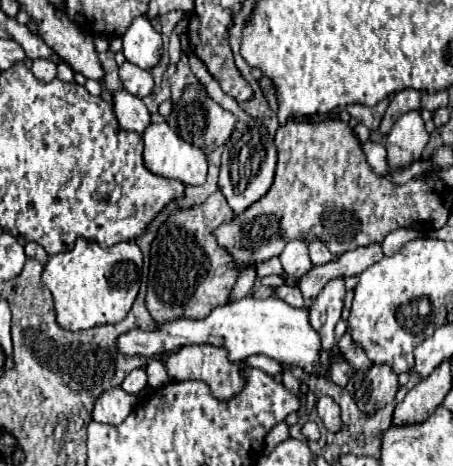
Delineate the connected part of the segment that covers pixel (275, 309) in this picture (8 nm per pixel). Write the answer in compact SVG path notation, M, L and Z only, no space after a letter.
M252 295L216 307L206 319L192 321L192 319L176 319L156 331L140 331L134 329L130 333L120 335L118 347L124 355L152 355L160 351L172 351L176 347L194 345L194 343L210 343L216 347L226 347L230 351L232 361L244 361L250 355L266 355L282 365L300 367L304 373L320 377L330 371L330 365L342 353L334 347L332 351L322 349L320 335L310 325L310 313L306 307L290 307L286 301L278 297L256 299Z

